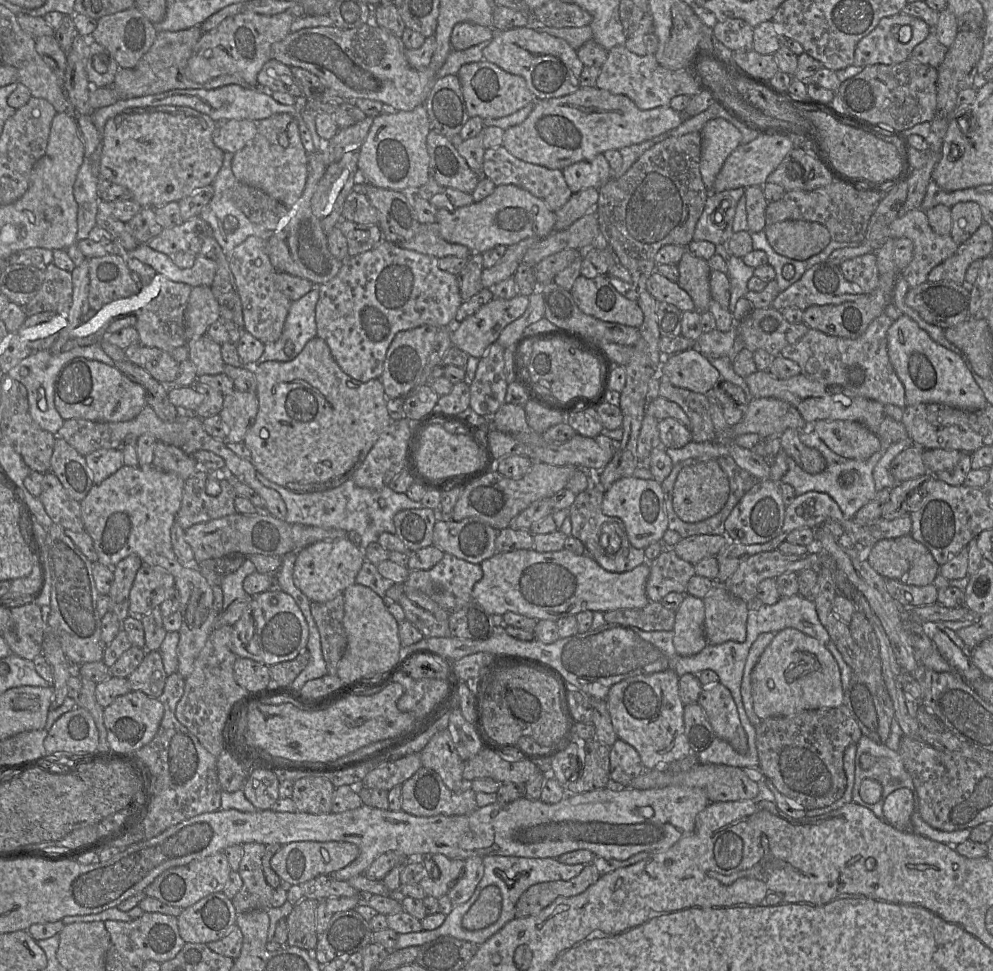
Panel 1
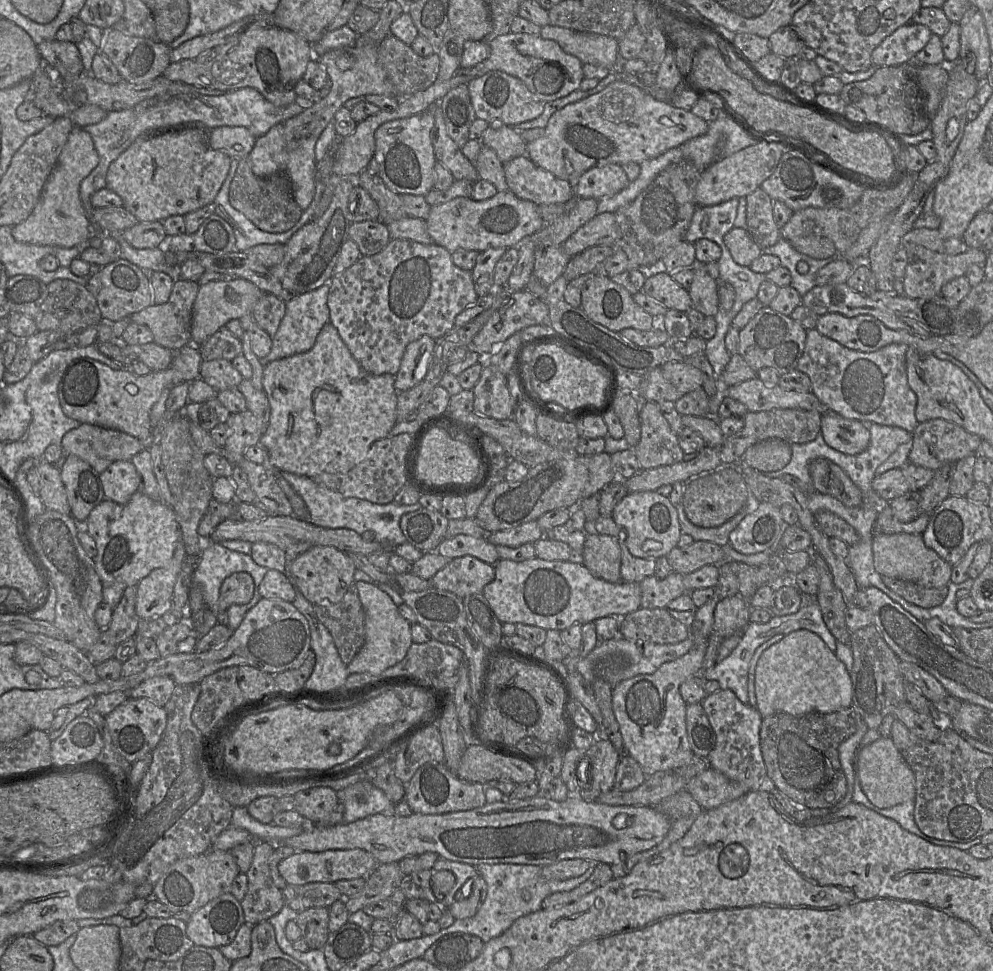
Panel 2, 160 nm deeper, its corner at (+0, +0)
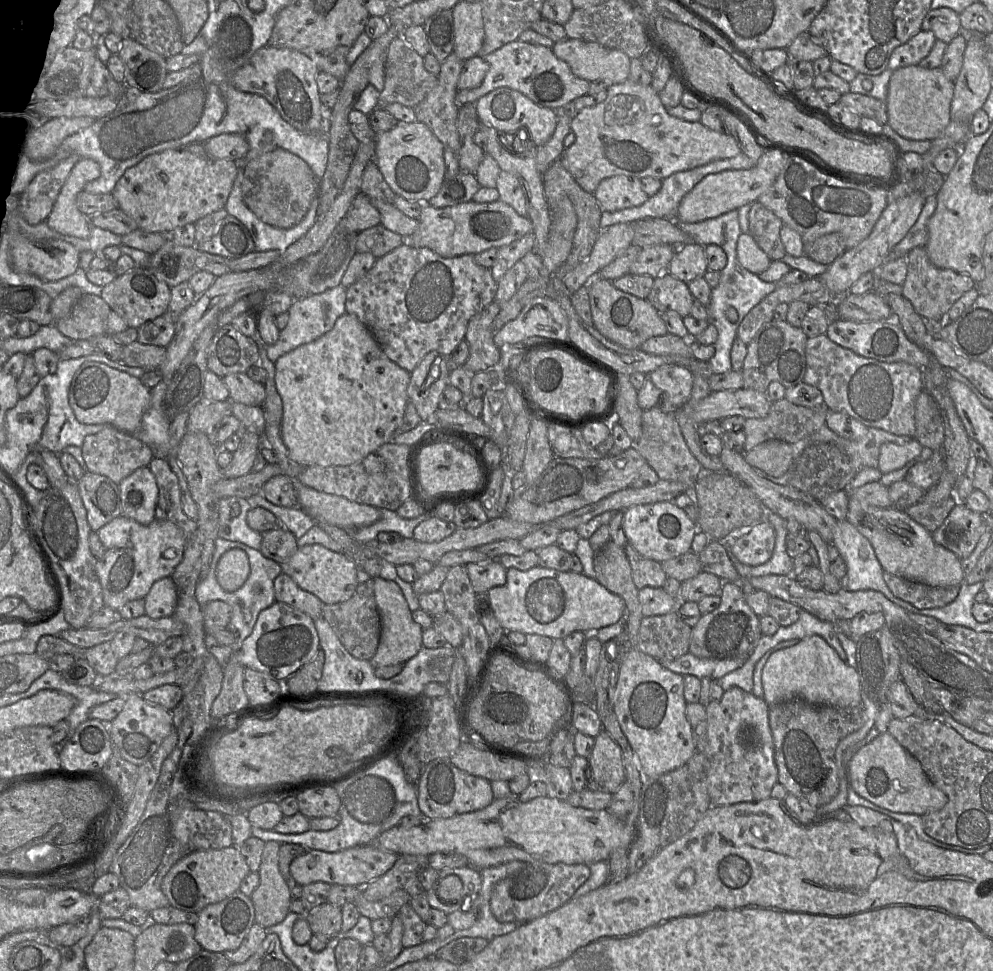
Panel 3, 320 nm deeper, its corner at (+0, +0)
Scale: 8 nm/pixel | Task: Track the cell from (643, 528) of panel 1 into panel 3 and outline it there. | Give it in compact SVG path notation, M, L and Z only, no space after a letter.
M675 501L641 504L624 510L623 528L630 544L645 558L663 562L691 551L696 524Z

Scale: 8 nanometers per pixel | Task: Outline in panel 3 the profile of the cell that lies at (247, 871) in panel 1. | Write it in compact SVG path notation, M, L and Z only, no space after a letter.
M268 841L263 849L258 874L260 882L250 896L255 912L255 923L267 928L282 922L290 912L291 888L279 870L281 844Z

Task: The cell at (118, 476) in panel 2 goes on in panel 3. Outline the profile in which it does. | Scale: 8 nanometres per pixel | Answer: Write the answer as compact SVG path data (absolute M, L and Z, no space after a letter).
M148 467L135 470L119 484L122 515L142 525L156 519L155 509L158 500L156 478Z

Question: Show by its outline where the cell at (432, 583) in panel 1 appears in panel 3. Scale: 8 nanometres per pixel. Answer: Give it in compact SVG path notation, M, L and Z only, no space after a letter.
M498 560L468 563L465 567L476 594L506 583L507 569Z

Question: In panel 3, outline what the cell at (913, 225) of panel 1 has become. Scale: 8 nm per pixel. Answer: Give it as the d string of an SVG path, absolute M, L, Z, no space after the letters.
M925 247L913 248L907 255L907 276L902 285L902 295L908 299L914 310L924 318L949 322L948 311L967 291L976 287L976 282L966 274L933 265Z

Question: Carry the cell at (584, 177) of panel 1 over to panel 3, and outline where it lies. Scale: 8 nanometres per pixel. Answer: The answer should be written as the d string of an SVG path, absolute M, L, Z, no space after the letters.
M613 176L600 182L594 197L603 211L615 212L643 205L649 198L640 179L631 176Z

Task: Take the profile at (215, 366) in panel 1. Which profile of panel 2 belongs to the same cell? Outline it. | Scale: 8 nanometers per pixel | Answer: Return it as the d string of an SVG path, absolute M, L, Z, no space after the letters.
M224 359L203 360L200 367L200 378L216 391L238 388L244 379L232 363Z

